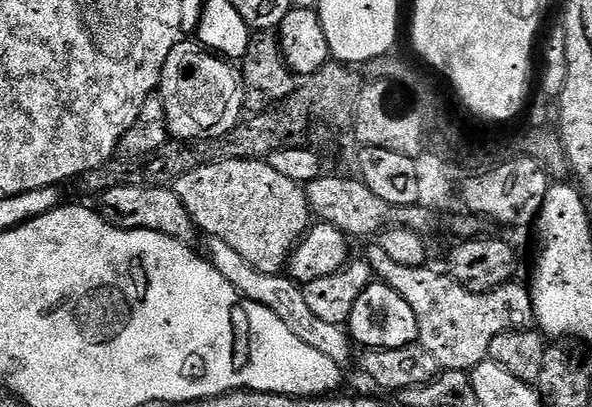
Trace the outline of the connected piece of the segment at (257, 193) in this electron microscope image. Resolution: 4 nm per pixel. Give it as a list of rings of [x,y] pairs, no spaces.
[[[236,159],[205,165],[200,167],[200,171],[184,175],[172,187],[180,195],[197,228],[199,225],[200,228],[215,233],[215,238],[227,241],[231,247],[240,251],[240,255],[244,255],[244,259],[248,259],[265,273],[282,273],[287,268],[288,258],[298,248],[299,242],[312,225],[312,212],[305,188],[278,171],[266,159]]]

